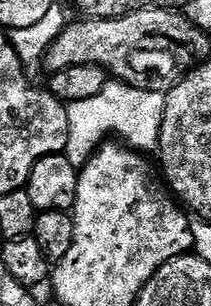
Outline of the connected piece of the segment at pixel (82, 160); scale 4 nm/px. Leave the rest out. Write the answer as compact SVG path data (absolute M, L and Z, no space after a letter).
M109 80L106 81L103 92L99 92L99 96L91 96L91 100L70 102L67 109L69 131L67 132L67 148L64 153L73 166L80 168L88 164L93 153L110 136L116 136L130 150L156 151L163 124L165 94L147 92L139 88L131 88L125 82Z

